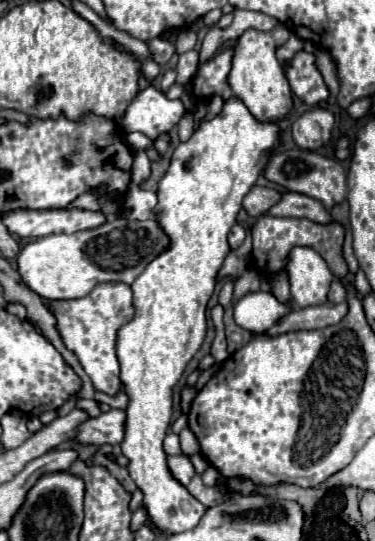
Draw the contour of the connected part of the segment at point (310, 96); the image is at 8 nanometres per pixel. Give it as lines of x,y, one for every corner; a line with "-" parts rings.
297,52
291,62
283,64
283,72
289,80
291,92
307,106
317,106
327,100
329,92
323,84
323,76
315,68
315,60
311,60
309,52

